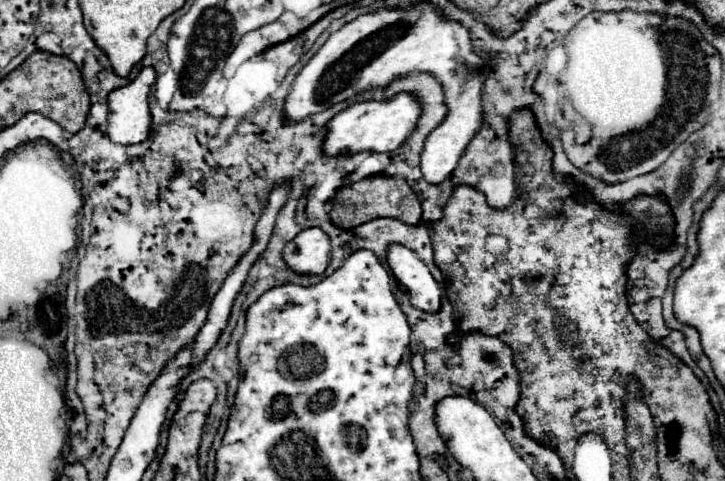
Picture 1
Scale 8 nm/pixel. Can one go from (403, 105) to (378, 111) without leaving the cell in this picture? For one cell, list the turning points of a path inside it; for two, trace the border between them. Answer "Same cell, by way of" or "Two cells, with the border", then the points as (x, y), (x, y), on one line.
Same cell, by way of (390, 109)

